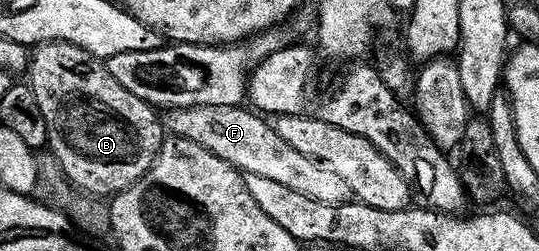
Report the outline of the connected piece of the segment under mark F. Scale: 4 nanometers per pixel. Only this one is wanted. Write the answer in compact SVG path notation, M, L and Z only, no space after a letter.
M192 105L186 109L171 109L164 114L163 129L173 137L186 137L199 147L207 147L219 159L233 165L242 174L264 175L283 187L291 187L319 203L344 205L351 194L347 182L321 162L295 151L291 143L279 139L272 124L252 108L235 105Z

